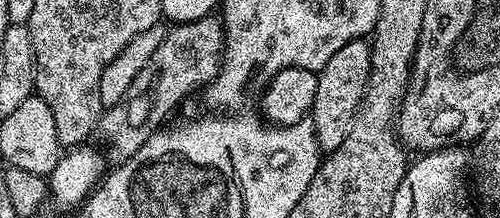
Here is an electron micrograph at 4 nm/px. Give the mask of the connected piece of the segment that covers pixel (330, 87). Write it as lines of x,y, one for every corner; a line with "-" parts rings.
360,37
341,45
333,57
317,72
317,97
313,97
309,116
315,130
315,141
320,152
330,153
345,141
349,133
349,125
357,113
363,100
363,94
371,72
371,44
366,38

